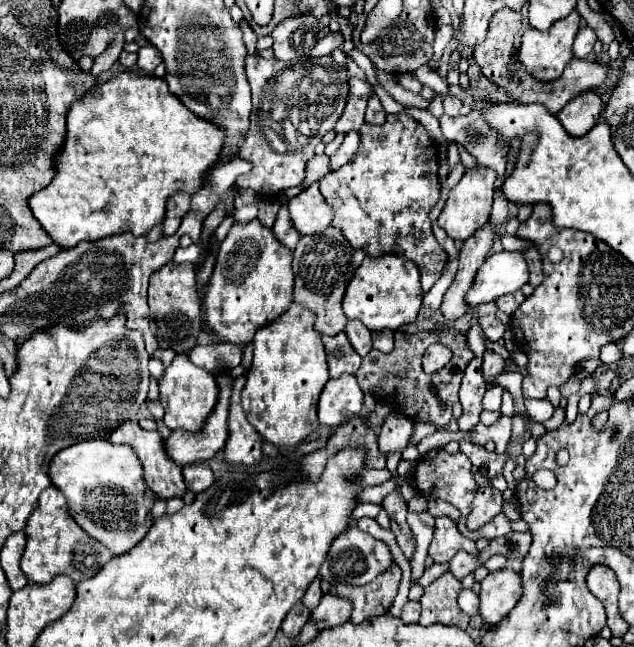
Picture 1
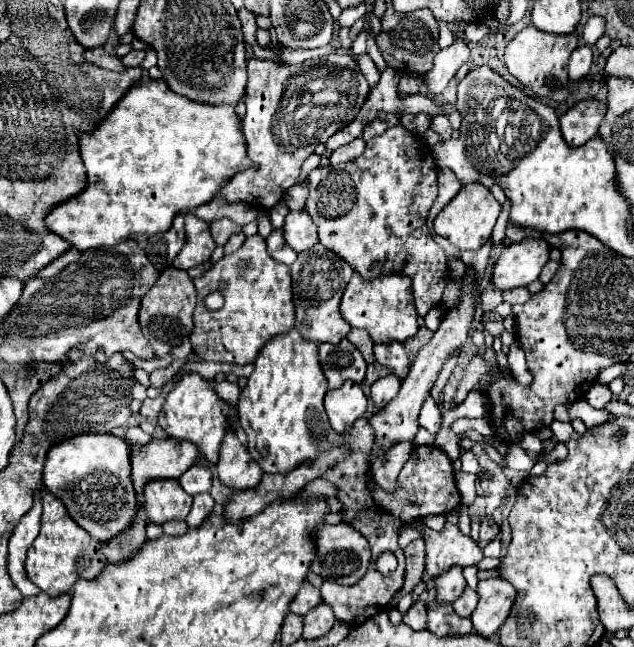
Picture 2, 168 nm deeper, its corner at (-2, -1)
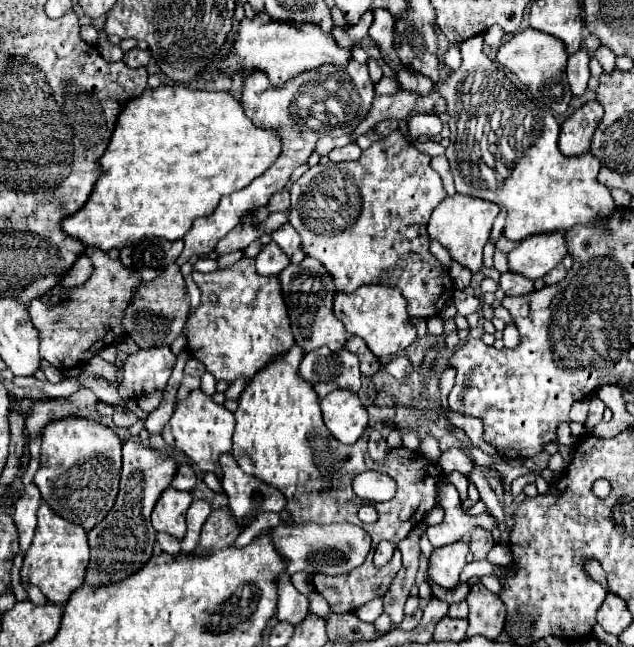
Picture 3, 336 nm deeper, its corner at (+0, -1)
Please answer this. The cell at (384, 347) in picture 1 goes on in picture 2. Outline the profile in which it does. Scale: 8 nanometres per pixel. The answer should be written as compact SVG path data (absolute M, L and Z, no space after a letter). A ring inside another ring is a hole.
M385 343L385 345L375 345L373 347L377 363L389 367L399 379L407 377L407 367L409 367L409 357L403 349L403 343Z

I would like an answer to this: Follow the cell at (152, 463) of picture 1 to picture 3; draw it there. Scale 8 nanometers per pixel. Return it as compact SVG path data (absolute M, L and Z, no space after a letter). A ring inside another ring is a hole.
M165 489L161 499L157 501L153 515L151 515L151 523L155 527L155 531L163 531L173 535L175 539L183 539L185 537L185 513L191 505L193 497L191 493L185 491L177 491L177 489Z

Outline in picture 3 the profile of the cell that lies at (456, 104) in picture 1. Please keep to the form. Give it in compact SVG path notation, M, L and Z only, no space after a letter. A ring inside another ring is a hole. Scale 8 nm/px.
M325 135L325 137L321 137L321 139L317 141L315 153L317 153L319 157L325 157L325 155L329 155L329 151L333 151L333 149L337 149L337 147L345 147L347 143L351 143L351 135L343 135L343 137Z

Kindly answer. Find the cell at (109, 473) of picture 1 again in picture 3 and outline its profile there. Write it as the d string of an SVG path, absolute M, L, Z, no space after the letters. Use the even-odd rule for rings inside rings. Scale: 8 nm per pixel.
M69 417L69 419L53 419L47 423L41 433L41 467L35 475L35 485L41 491L43 501L63 519L71 523L79 523L85 529L95 527L105 515L111 511L117 491L119 491L119 473L121 473L121 439L103 423L85 417Z

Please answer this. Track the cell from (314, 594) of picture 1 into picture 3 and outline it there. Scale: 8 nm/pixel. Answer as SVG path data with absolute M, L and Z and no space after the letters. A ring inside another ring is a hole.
M285 571L277 577L275 585L277 585L277 619L299 625L309 613L307 597L293 587Z

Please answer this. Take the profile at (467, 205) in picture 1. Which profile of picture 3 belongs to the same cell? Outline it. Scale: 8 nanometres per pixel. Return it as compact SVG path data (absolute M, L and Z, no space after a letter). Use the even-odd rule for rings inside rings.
M455 193L453 197L447 197L445 201L441 201L441 207L437 207L437 211L433 211L429 225L427 225L427 233L431 239L439 241L449 251L453 261L467 267L471 273L477 273L483 267L481 265L483 247L489 239L493 221L499 215L499 211L501 211L499 205L495 205L491 201L483 201L483 199Z

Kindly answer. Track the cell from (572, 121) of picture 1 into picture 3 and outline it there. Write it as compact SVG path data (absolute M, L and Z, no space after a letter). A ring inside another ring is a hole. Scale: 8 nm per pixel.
M597 101L585 103L561 125L559 151L565 157L577 157L589 151L591 137L603 117L603 107Z

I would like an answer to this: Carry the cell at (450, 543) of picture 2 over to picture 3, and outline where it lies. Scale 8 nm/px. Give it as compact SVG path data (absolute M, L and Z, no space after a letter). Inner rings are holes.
M463 541L435 549L429 557L429 579L443 589L453 589L467 563L467 553L469 547Z

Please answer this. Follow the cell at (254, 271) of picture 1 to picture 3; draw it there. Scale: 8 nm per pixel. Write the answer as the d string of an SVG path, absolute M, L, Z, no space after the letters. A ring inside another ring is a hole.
M243 257L223 271L193 271L193 279L201 289L201 305L185 325L187 347L215 381L233 383L237 377L251 379L267 363L291 349L293 333L281 297L279 277L257 275L253 259ZM211 293L217 295L217 303L211 303Z

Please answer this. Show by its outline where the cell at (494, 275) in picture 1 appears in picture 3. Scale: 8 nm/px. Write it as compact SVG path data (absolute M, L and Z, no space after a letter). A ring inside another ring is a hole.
M551 231L545 235L531 235L519 243L517 249L513 249L509 257L509 269L517 271L529 279L545 277L553 267L557 267L563 257L567 255L567 231Z

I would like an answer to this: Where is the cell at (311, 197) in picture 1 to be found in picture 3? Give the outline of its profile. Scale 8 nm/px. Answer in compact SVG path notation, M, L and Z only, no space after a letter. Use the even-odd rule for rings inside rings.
M285 223L279 231L273 231L271 239L283 249L283 253L289 257L289 261L293 265L299 265L305 259L303 249L301 249L301 239L299 239L297 231L289 223Z

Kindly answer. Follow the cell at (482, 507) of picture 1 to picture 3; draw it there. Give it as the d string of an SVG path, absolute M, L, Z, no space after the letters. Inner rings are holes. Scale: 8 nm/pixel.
M475 527L471 531L471 541L469 541L469 559L467 561L475 561L475 559L485 559L487 553L493 547L493 537L489 531Z

